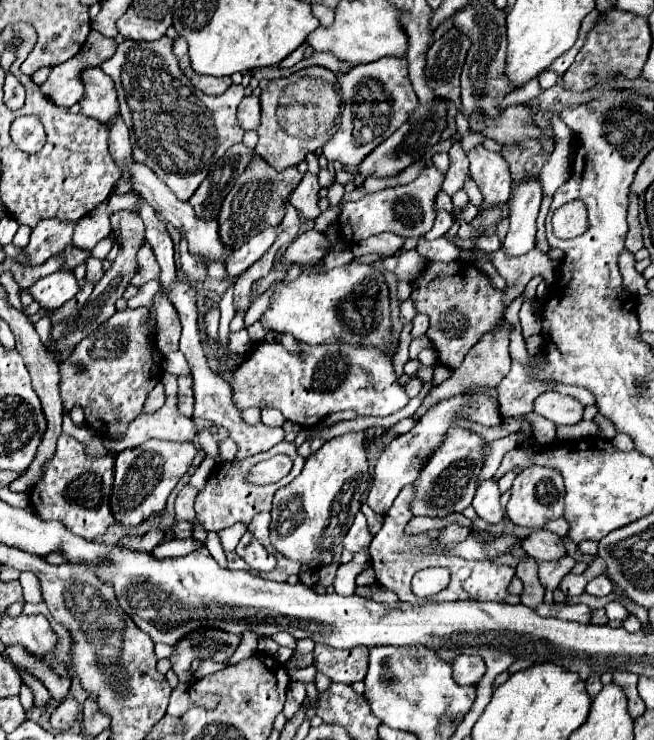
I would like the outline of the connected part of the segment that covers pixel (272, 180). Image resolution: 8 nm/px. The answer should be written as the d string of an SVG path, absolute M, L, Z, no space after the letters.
M253 154L249 166L237 178L235 186L223 200L223 206L221 206L221 212L217 218L219 234L221 234L221 240L225 242L225 246L237 248L237 246L245 244L249 238L253 238L255 234L259 234L261 230L281 224L281 220L285 216L285 204L289 202L289 196L301 182L301 178L303 178L303 174L297 168L291 166L291 168L285 168L283 172L277 172L261 156Z

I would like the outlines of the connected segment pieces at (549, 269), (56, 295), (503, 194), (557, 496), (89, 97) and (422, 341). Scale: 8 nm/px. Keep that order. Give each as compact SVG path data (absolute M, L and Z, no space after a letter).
M533 248L531 252L527 252L523 256L517 256L517 258L503 256L503 250L487 254L487 258L495 264L497 272L507 282L507 288L505 288L505 308L523 292L523 288L527 286L527 282L533 276L543 274L547 284L553 284L557 280L557 266L559 266L559 262L551 260L547 254L543 254L537 248Z
M57 270L41 280L37 280L29 292L33 294L35 302L39 302L39 308L45 312L55 312L57 308L61 308L65 302L69 302L77 292L77 280L73 276L73 272L67 270Z
M483 146L469 150L467 158L471 162L471 176L483 194L483 210L505 204L511 194L511 174L505 158Z
M531 466L523 470L511 486L511 498L507 504L507 514L513 524L525 528L541 528L547 520L563 516L563 478L559 472L543 466Z
M97 66L85 68L81 72L81 80L85 86L85 94L79 100L79 112L103 124L111 124L119 114L119 102L113 80L107 74L103 74L103 70Z
M421 336L421 338L415 338L409 346L409 358L417 358L417 354L423 350L423 348L433 348L433 344L429 344L429 338L427 336Z

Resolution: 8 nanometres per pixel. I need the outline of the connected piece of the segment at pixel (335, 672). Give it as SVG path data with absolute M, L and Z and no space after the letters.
M315 644L313 656L315 668L329 676L333 682L351 686L365 680L369 664L369 652L365 646L357 646L353 650L337 650L333 646Z

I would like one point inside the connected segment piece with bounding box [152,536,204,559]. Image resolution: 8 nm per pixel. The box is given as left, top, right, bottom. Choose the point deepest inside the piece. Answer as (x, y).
(177, 547)

